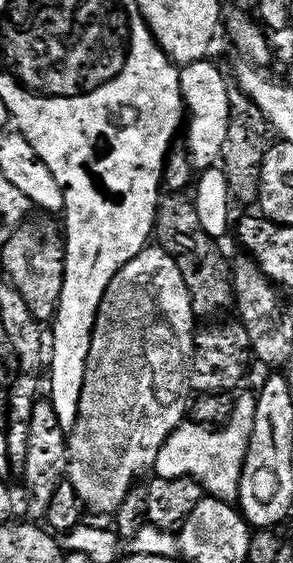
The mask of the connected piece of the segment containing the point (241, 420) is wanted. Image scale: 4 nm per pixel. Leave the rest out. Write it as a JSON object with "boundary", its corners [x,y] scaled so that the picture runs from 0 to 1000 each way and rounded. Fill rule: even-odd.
{"boundary":[[[860,700],[853,703],[816,703],[802,705],[792,734],[771,751],[747,757],[713,757],[666,750],[631,750],[614,758],[597,760],[580,771],[580,778],[567,778],[553,799],[539,799],[539,813],[532,815],[532,829],[526,833],[529,844],[567,853],[669,853],[713,883],[782,892],[816,890],[819,851],[826,849],[826,835],[833,833],[840,806],[853,792],[853,778],[867,771],[860,742],[874,735],[874,703]]]}

